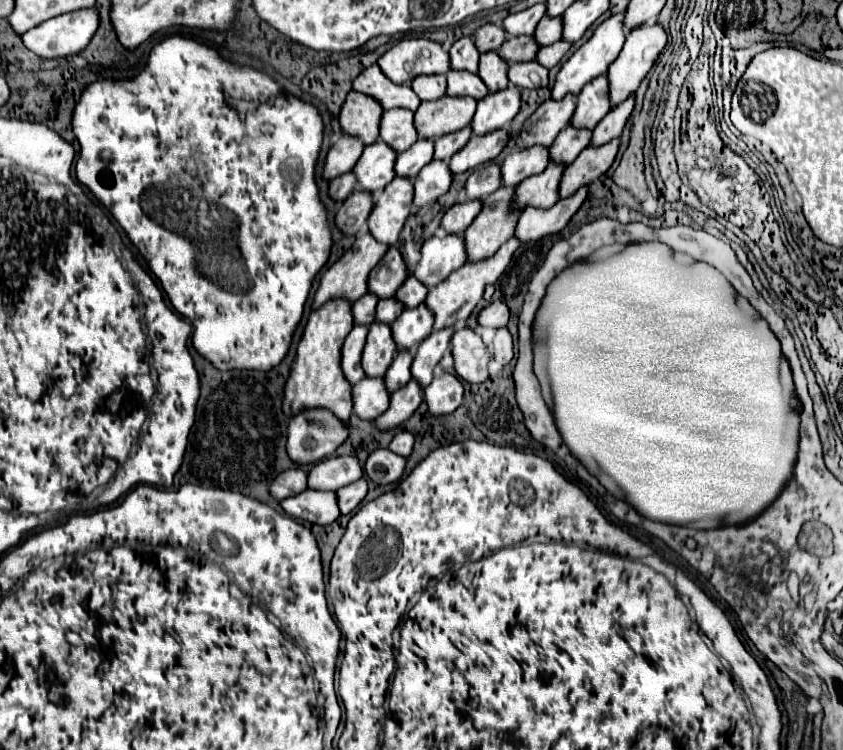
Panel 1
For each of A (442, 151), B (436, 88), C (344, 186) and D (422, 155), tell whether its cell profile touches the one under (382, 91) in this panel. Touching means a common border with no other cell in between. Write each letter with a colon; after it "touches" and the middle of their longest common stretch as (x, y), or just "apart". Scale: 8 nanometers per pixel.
A: apart
B: touches (416, 93)
C: apart
D: apart

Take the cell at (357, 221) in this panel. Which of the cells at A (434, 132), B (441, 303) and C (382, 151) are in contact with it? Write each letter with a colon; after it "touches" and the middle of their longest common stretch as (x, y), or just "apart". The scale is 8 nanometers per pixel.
A: apart
B: apart
C: touches (364, 191)

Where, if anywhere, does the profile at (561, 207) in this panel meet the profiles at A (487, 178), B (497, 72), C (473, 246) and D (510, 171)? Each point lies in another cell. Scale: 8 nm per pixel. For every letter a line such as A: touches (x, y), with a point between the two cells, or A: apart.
A: apart
B: apart
C: touches (516, 223)
D: apart

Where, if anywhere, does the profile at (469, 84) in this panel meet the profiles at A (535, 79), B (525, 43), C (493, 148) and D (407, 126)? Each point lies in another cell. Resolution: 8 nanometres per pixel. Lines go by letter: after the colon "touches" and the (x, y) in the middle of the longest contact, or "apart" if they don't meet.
A: apart
B: apart
C: apart
D: apart

